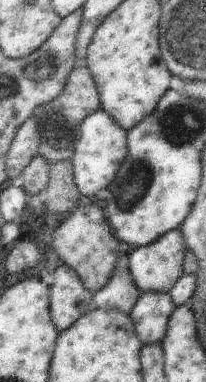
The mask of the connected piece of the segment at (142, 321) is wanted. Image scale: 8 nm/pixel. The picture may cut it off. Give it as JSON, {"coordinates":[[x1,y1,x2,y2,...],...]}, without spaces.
{"coordinates":[[147,292,141,295,130,314,141,346,162,344,175,307,170,293]]}

